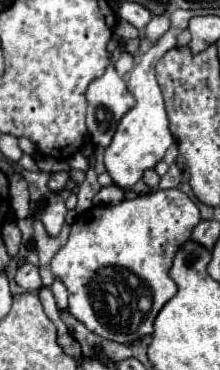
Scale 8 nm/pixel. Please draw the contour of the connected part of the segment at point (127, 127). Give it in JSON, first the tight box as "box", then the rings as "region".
{"box":[104,31,176,189],"region":[[[166,31],[136,63],[136,67],[130,73],[128,79],[128,91],[134,95],[136,105],[120,119],[116,133],[112,137],[112,143],[104,151],[104,165],[110,173],[114,185],[122,189],[130,189],[136,181],[142,179],[146,169],[154,169],[158,161],[164,159],[164,153],[168,147],[174,145],[174,137],[168,129],[168,117],[164,111],[164,99],[162,91],[156,83],[156,63],[158,59],[168,51],[176,47],[176,35],[172,31]]]}

